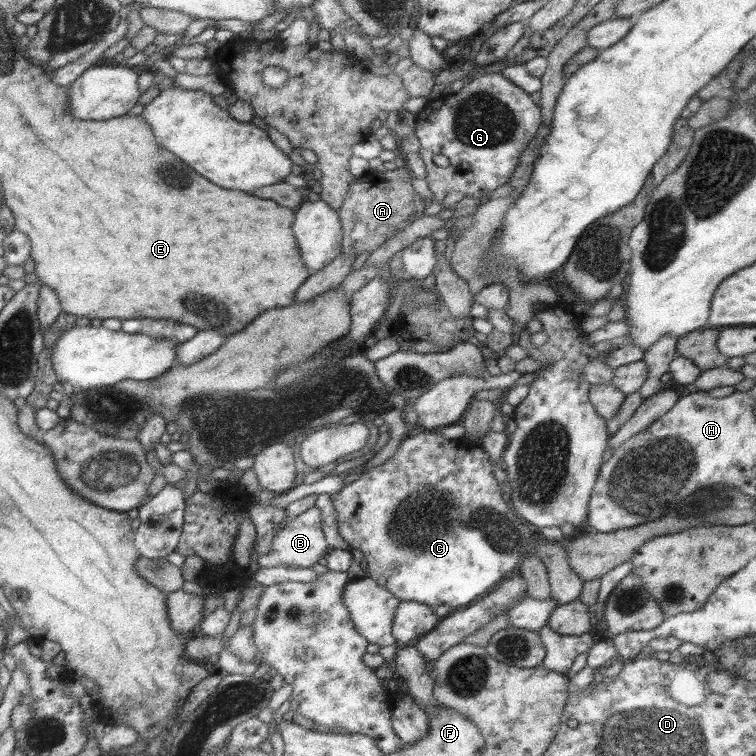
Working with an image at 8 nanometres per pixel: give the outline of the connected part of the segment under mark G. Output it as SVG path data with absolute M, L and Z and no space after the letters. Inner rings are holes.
M499 73L477 75L455 93L429 98L416 116L414 135L419 141L418 153L427 172L424 180L432 194L428 204L442 201L451 192L460 192L469 198L481 198L479 195L482 192L491 192L509 183L522 151L542 124L538 104L522 88L505 80ZM435 155L445 156L449 165L446 168L436 166L432 162Z

